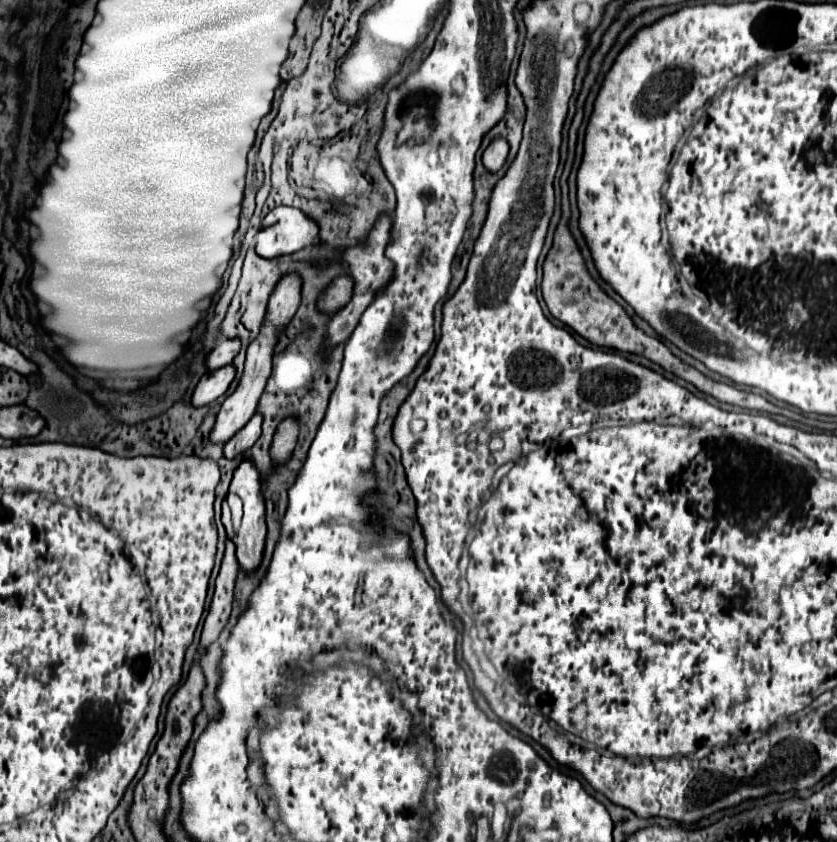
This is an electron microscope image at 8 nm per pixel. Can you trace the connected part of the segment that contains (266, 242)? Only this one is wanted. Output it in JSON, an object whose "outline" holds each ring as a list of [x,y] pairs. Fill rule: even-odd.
{"outline":[[[278,206],[262,220],[254,248],[262,258],[276,258],[318,242],[318,224],[312,218],[298,208]]]}

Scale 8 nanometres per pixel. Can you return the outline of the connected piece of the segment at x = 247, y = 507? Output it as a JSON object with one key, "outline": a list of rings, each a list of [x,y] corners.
{"outline":[[[244,460],[236,472],[234,472],[234,478],[232,478],[232,484],[230,484],[230,492],[238,494],[242,504],[244,504],[244,518],[242,518],[242,526],[240,526],[240,532],[234,534],[232,530],[232,522],[230,522],[230,508],[228,508],[228,502],[222,502],[222,524],[226,528],[226,534],[228,538],[236,544],[236,556],[238,556],[238,562],[242,566],[242,570],[246,574],[254,572],[260,562],[262,562],[262,552],[264,552],[264,540],[266,540],[266,520],[264,520],[264,496],[262,496],[262,484],[260,484],[260,472],[254,468],[254,464],[250,460]]]}

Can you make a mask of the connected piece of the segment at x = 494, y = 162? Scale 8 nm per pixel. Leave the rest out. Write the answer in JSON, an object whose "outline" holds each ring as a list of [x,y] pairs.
{"outline":[[[494,138],[484,150],[482,162],[490,172],[496,172],[498,168],[502,168],[506,156],[508,156],[508,142],[504,138]]]}

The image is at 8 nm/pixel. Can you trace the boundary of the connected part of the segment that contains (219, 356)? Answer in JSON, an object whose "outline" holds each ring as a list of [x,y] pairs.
{"outline":[[[226,338],[226,340],[222,340],[222,342],[210,352],[210,356],[208,356],[208,360],[206,360],[206,366],[208,366],[210,370],[216,370],[216,368],[222,368],[222,366],[230,364],[230,362],[234,360],[234,356],[240,352],[240,346],[242,346],[240,338]]]}

